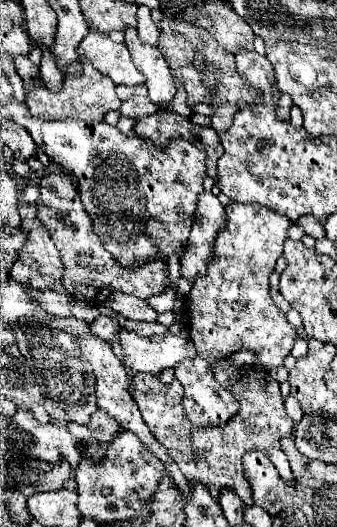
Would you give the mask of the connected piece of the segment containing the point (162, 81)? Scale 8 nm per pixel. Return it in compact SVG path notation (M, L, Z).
M137 28L125 30L125 42L129 44L133 62L147 78L151 102L157 106L167 106L175 98L175 82L163 54L155 46L139 42Z

